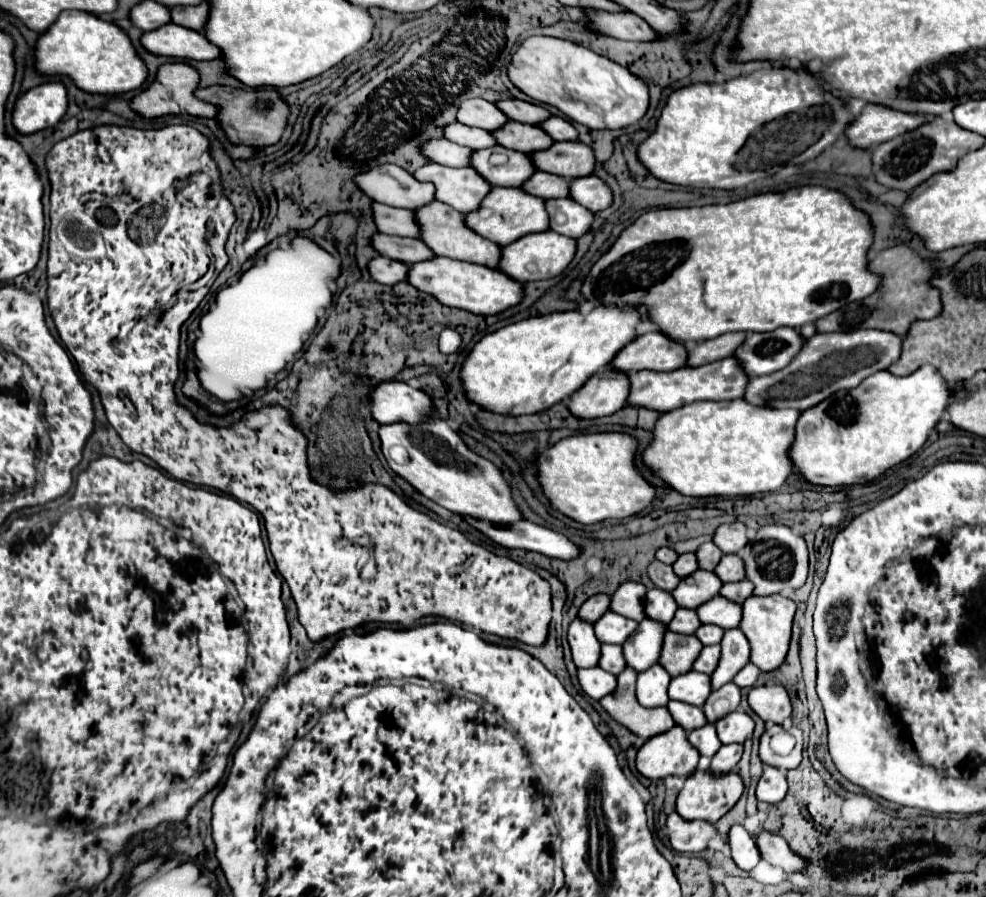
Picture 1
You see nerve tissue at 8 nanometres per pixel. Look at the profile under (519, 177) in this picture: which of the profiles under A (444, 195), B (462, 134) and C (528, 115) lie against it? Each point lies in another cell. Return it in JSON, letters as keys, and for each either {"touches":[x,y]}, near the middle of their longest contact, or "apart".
{"A":{"touches":[482,175]},"B":{"touches":[485,148]},"C":"apart"}

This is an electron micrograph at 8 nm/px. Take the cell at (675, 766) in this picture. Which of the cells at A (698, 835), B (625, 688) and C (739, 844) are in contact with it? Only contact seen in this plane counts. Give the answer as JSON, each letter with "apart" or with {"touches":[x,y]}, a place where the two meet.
{"A":"apart","B":{"touches":[659,733]},"C":"apart"}

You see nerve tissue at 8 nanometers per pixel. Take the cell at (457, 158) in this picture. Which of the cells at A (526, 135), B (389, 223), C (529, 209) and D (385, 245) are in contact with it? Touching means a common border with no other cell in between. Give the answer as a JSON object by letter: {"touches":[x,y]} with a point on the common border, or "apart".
{"A":"apart","B":"apart","C":"apart","D":"apart"}

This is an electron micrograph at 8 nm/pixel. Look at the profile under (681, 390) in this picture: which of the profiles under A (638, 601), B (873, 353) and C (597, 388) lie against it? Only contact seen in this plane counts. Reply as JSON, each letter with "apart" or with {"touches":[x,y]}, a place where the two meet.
{"A":"apart","B":{"touches":[746,387]},"C":{"touches":[631,386]}}

